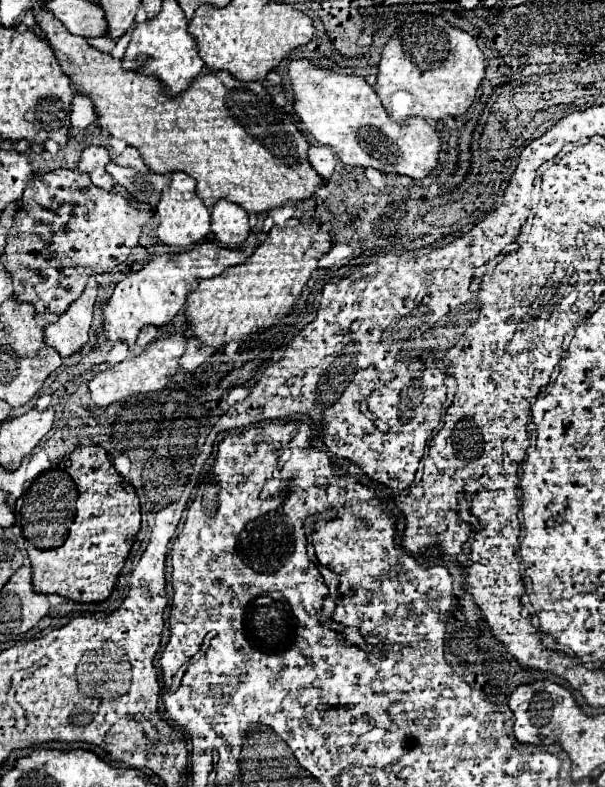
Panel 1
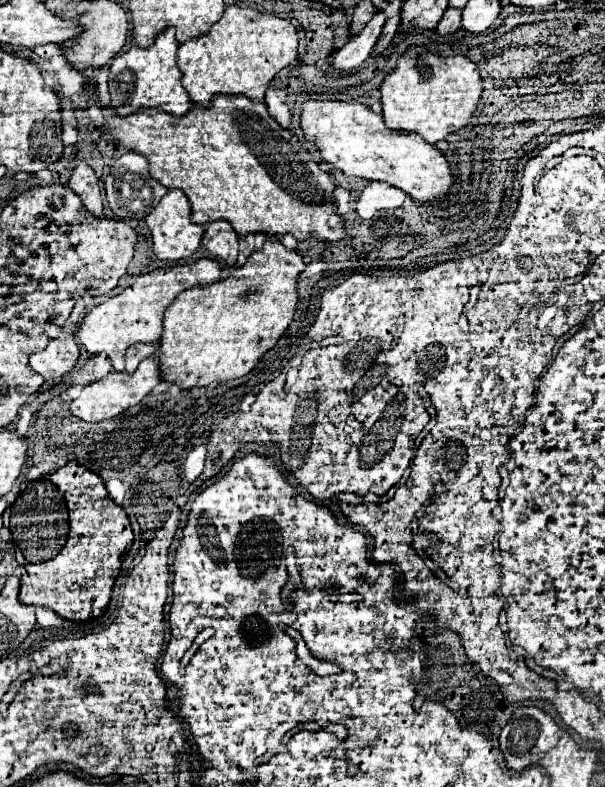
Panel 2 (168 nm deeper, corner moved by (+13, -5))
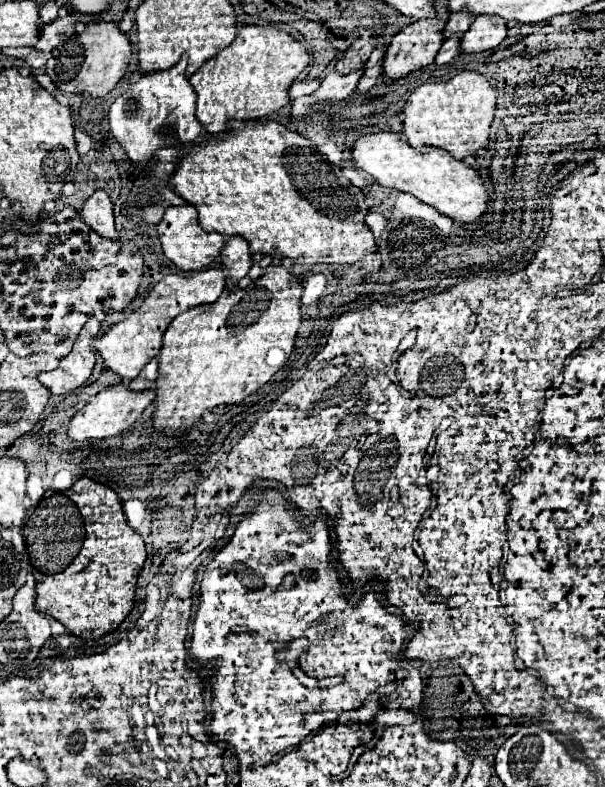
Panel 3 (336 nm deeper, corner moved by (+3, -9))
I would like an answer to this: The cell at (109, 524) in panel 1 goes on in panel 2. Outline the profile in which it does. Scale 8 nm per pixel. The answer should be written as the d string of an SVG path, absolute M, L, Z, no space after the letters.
M69 460L49 478L53 478L53 486L61 486L61 494L69 502L69 542L65 542L65 550L53 562L23 564L19 600L45 606L61 618L85 622L97 618L107 608L113 582L125 558L123 554L133 544L133 530L125 510L111 500L103 478L77 460Z

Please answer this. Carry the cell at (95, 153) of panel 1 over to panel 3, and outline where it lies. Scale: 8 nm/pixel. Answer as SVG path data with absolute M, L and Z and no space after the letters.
M97 190L85 202L85 206L81 210L81 218L99 236L109 238L109 240L117 240L119 238L117 230L115 230L115 222L113 222L113 204L111 204L109 196L103 190Z

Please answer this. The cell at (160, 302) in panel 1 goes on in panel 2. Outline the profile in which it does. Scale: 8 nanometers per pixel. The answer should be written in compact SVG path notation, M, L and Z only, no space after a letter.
M199 258L191 264L177 264L177 266L165 266L157 268L153 272L137 276L135 284L125 288L121 294L101 302L95 306L85 318L77 332L79 342L87 348L91 354L107 354L113 362L113 370L125 370L125 350L131 344L137 342L153 342L161 336L163 330L163 312L165 308L187 288L193 286L205 286L221 280L221 264L211 258Z

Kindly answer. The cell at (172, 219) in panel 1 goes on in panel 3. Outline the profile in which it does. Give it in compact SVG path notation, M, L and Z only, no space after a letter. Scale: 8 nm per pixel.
M193 204L167 208L163 220L157 224L157 230L159 230L159 240L161 240L165 256L169 260L173 260L177 268L181 268L185 272L203 270L205 266L209 266L221 254L221 248L225 246L225 238L221 234L205 232L199 226L199 222L197 222L197 208Z

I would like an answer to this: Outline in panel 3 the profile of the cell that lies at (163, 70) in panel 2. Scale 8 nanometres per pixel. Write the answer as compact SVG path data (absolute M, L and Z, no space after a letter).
M183 56L179 64L169 70L145 74L135 84L129 84L129 90L111 104L111 134L129 156L135 172L143 172L159 148L193 144L201 136L201 124L195 118L197 98L185 78L185 68L187 56Z

